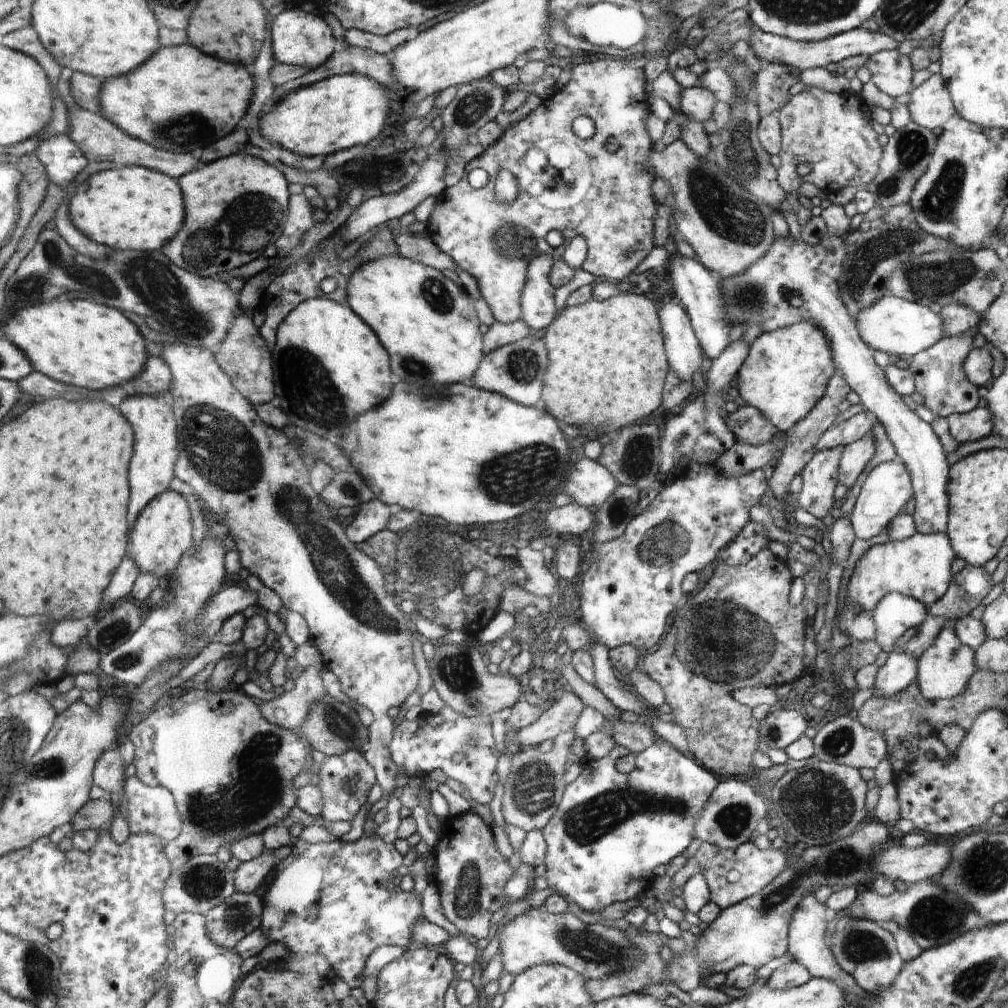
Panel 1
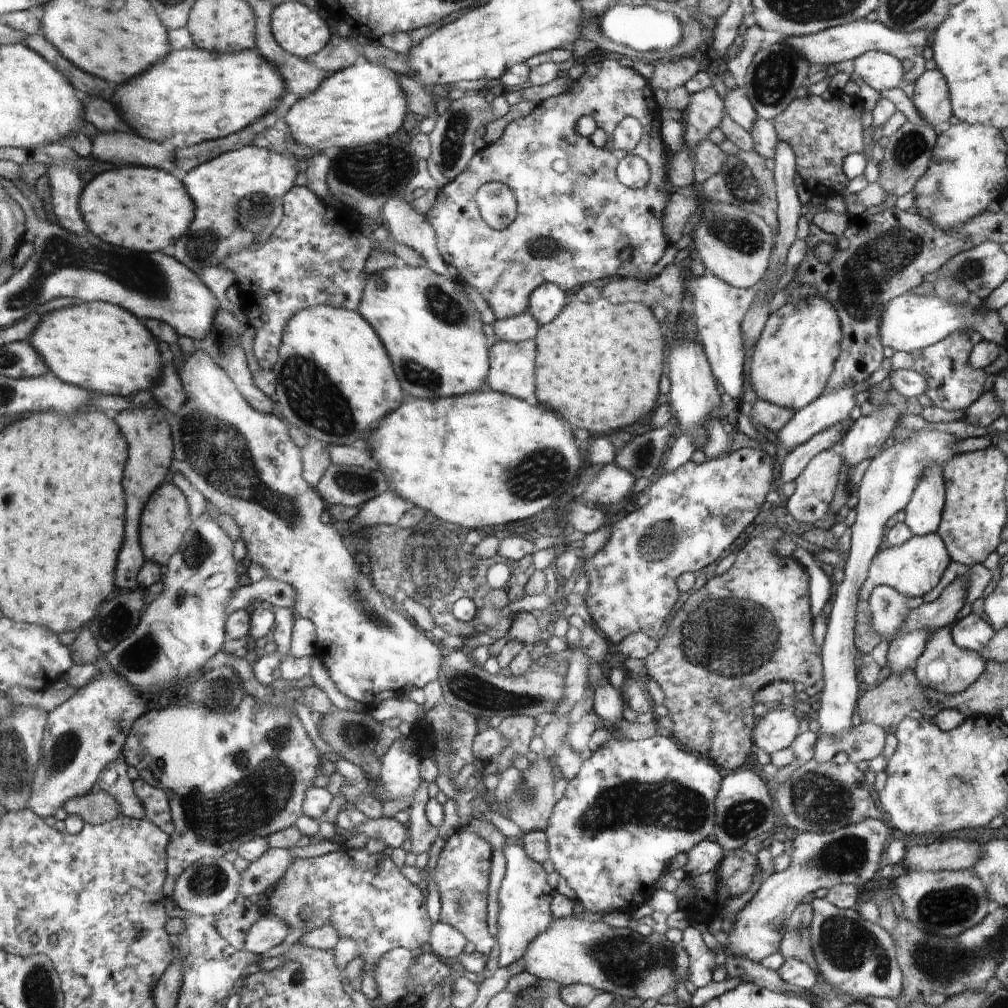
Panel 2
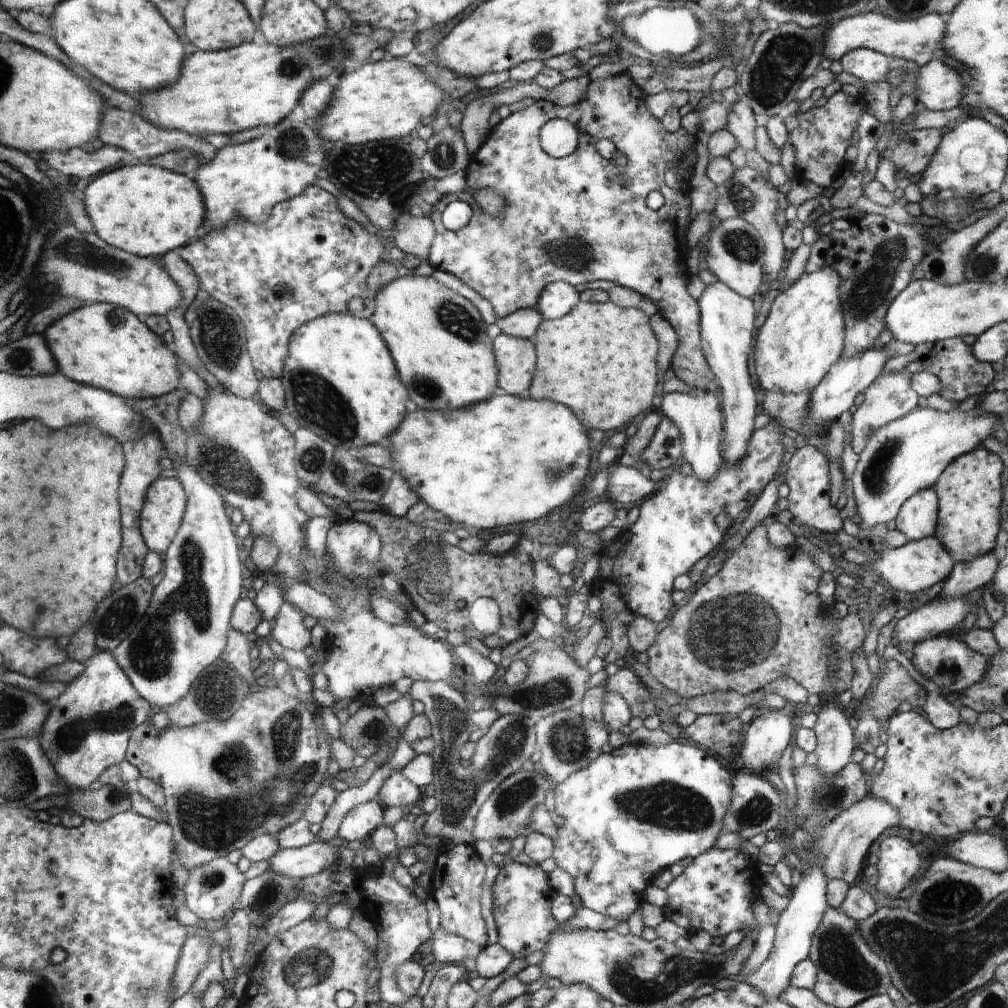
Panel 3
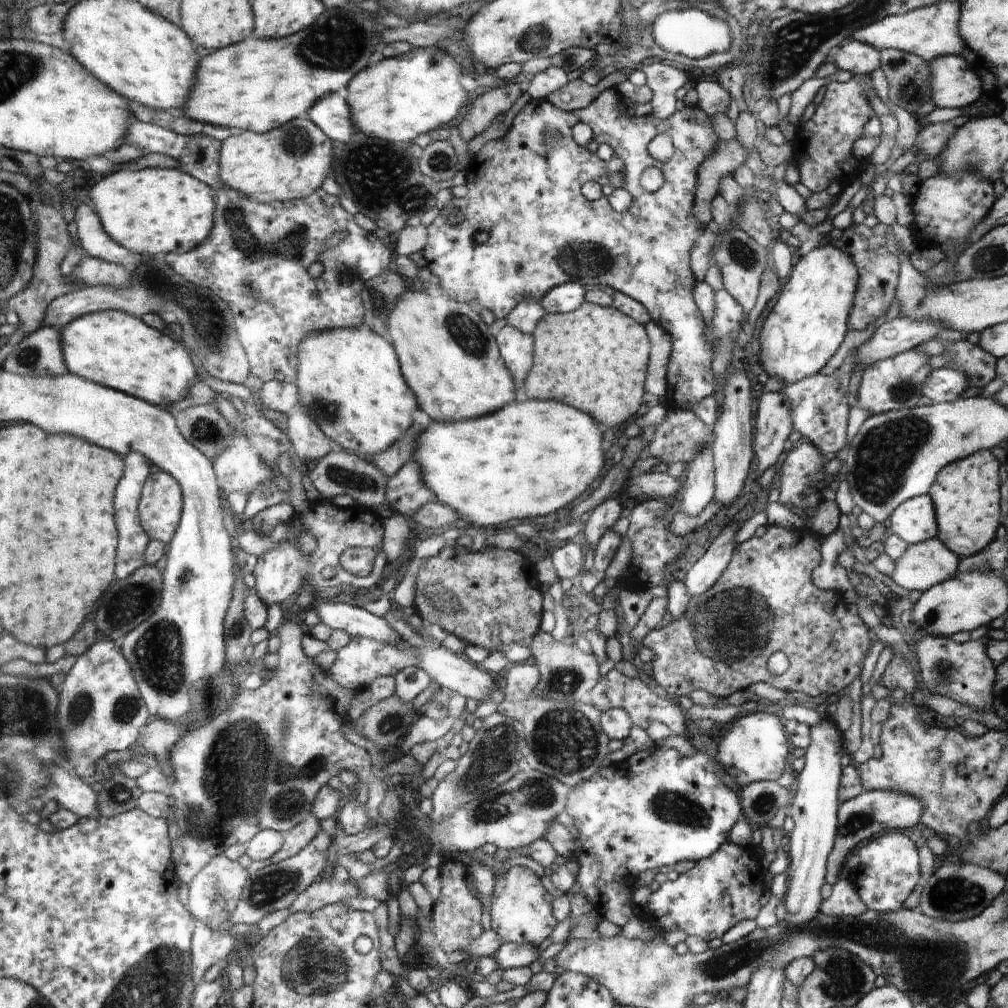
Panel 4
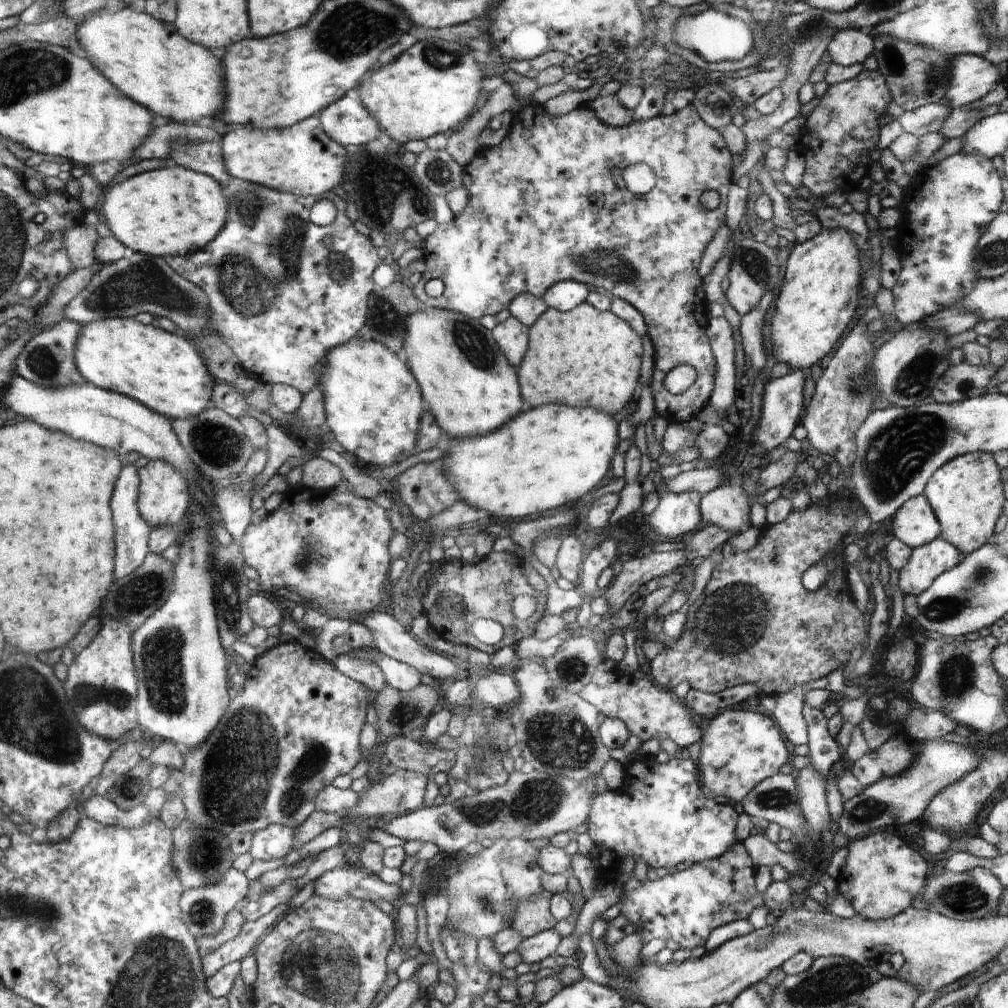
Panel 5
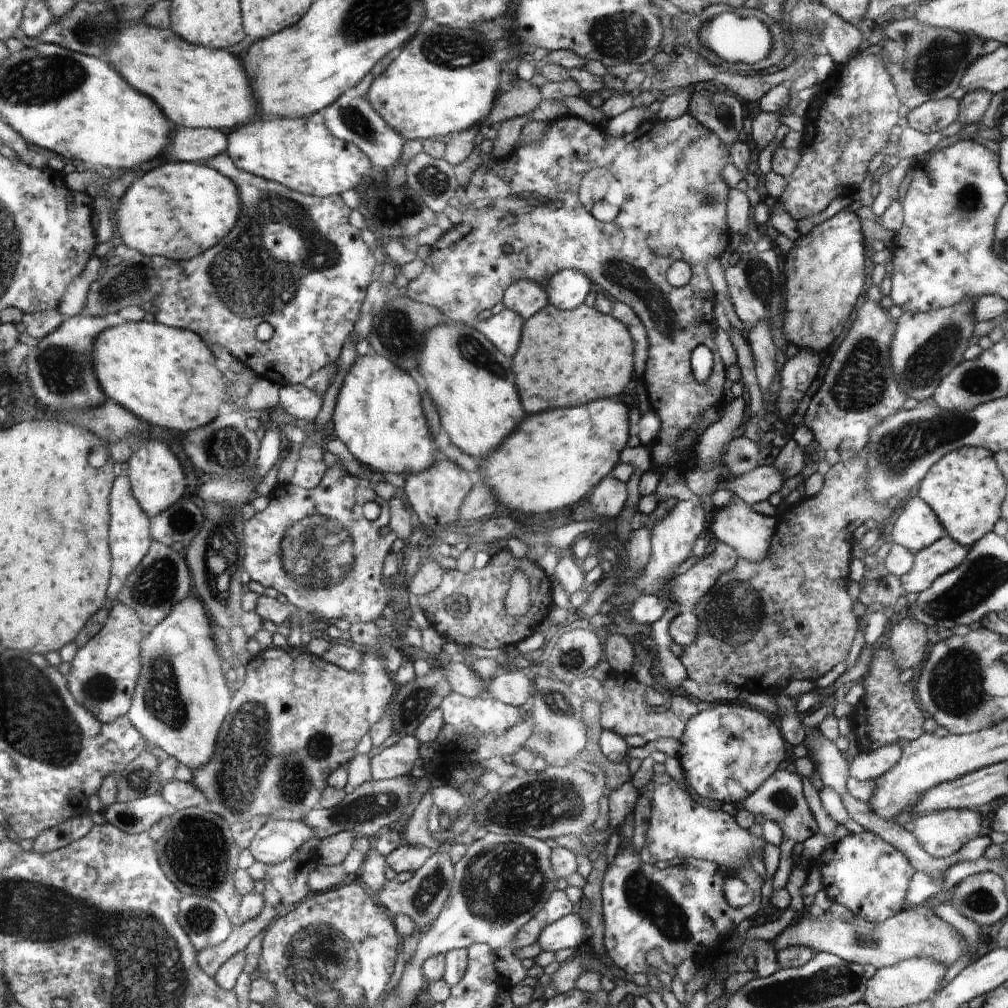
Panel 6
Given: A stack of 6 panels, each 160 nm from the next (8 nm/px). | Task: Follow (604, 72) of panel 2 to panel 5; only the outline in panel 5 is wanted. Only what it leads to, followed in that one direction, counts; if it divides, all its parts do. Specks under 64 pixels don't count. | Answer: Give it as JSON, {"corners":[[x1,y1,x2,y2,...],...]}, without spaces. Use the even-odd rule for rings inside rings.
{"corners":[[690,103,680,110,674,111,669,115,658,115,645,121,633,120,627,127,617,127,607,125,596,118,596,113,590,107,580,107,571,110,568,114,558,116,551,115,546,109,540,107,524,108,513,116,511,130,503,138,500,144,493,147,480,148,478,154,463,168,465,185,469,190,469,203,464,210,454,219,450,219,446,224,437,225,437,229,423,239,422,260,426,270,422,278,416,285,411,286,413,295,421,300,421,303,427,307,444,307,446,310,456,311,468,315,473,319,481,319,485,315,498,314,501,310,509,308,510,304,522,293,537,295,539,299,544,298,545,293,558,281,576,281,577,283,592,284,596,288,606,288,614,297,626,300,632,304,636,310,644,317,647,326,647,335,655,348,655,370,653,374,653,384,650,386,653,397,656,416,666,418,670,424,676,422,687,423,706,406,715,387,716,359,713,355,706,328,709,320,710,300,705,295,703,278,698,275,698,268,704,250,718,230,725,223,726,195,728,194,732,183,731,172,733,168,733,158,731,152,726,146,722,133,715,128,708,126,700,118,695,106],[636,163,648,164,654,171,657,181,654,188,646,194,627,195,625,200,620,202,608,201,605,206,597,207,591,200,592,190,588,189,590,176,594,174,594,166,608,166,613,174,614,180,619,186,626,189,625,183,621,178,621,172,624,168],[706,190,716,190,720,194,720,204,716,209,710,210,700,203,700,196],[433,278,440,278,444,283,444,291,439,297,431,297,424,291,424,285],[675,366,692,366,697,372,694,384,679,395,673,395,666,390,663,380,664,377]]}

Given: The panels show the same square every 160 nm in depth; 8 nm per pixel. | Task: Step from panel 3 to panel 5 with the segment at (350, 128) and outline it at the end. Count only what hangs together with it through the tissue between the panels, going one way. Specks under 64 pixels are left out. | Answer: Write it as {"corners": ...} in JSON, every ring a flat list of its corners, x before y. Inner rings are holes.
{"corners":[[428,36,408,47,396,60,365,76,358,92,383,136,400,147,408,141,425,141,440,132,451,133,474,110,480,96,480,80,482,70,468,47]]}

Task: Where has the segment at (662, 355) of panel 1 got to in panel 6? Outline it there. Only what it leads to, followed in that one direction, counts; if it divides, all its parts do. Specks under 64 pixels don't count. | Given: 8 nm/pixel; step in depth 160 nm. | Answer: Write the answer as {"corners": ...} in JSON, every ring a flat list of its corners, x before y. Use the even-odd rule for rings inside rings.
{"corners":[[550,303,540,312,542,314,537,313,524,320,522,328,526,326,526,338,522,338,522,354,517,353,518,358,514,358,514,370,518,370,518,390,522,390,522,402,526,402,528,414,582,406,596,398,614,398,626,390,634,370,634,344,622,322,584,305,578,306,578,310,562,312],[572,348,578,352,574,354,578,356,578,382,574,384]]}

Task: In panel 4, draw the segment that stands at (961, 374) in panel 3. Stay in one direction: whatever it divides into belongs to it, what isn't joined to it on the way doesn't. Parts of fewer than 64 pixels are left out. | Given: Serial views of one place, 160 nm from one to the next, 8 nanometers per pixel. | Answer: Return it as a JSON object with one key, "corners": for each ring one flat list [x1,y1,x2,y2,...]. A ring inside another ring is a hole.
{"corners":[[966,339,946,342,943,356,946,359,944,367,965,374,967,388,984,388,997,376,997,358]]}

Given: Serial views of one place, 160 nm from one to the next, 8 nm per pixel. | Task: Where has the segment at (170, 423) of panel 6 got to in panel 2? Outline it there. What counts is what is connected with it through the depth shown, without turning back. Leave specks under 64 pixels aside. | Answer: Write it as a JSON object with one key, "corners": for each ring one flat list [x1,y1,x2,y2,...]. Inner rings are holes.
{"corners":[[102,301,82,302,82,304,74,304,67,307,61,307,48,314,46,319,41,320,30,335,28,340,33,347,41,354,46,366,49,367,49,374,54,375,57,379,61,379,65,383,70,383,78,387,86,388,87,391,96,390,102,394,114,394,121,397,129,397,137,392,151,390,156,382,160,381,160,370,162,370,163,358,160,358,156,337,133,315,130,311,123,309,121,306,113,305,112,303,103,303]]}

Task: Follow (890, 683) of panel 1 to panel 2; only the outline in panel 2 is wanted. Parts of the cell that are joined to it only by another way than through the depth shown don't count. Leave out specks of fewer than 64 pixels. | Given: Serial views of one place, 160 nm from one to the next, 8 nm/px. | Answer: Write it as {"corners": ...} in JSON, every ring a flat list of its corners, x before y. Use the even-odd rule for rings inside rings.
{"corners":[[916,631,907,635,896,637,887,651,887,666,890,674,902,674,907,670,915,668,918,658,924,652,928,631]]}

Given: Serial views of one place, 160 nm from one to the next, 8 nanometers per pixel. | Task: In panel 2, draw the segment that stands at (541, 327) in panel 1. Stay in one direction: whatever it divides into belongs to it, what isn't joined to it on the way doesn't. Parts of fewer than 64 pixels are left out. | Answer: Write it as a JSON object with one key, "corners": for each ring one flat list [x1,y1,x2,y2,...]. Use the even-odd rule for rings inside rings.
{"corners":[[554,283,537,286,536,292,529,298,526,312,533,315,540,326,549,325,561,314,566,304,566,294]]}

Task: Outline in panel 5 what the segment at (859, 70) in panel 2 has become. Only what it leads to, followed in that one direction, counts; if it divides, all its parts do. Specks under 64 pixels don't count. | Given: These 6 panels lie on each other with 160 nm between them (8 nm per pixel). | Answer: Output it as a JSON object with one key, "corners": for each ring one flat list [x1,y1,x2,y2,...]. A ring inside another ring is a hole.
{"corners":[[844,29,829,40,827,50,836,64,862,64,873,54,873,36,865,30]]}

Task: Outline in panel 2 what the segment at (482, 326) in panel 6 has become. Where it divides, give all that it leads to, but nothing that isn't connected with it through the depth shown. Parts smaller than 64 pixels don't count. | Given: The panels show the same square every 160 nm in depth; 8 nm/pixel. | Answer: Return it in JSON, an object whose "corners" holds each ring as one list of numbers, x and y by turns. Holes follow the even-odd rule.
{"corners":[[535,339,521,343,494,341,490,347,490,370,486,377,488,388,526,402,536,402,536,346]]}

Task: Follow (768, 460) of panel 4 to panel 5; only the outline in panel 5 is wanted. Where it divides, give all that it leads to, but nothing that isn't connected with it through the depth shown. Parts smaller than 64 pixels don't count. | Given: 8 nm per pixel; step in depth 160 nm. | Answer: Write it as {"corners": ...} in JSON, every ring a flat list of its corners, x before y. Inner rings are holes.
{"corners":[[800,369,790,370,782,378,773,379,764,383,764,395,761,410,761,420,759,422,759,433,756,444,760,450,774,450,792,436,792,431,796,428,798,418,803,412,803,388,805,377]]}

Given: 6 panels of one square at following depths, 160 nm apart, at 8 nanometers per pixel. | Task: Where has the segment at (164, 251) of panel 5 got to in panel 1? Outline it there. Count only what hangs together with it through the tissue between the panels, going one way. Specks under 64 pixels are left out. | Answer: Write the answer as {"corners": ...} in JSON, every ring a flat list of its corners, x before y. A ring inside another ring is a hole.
{"corners":[[124,165,120,169,109,169,90,175,82,184,76,187,76,192,68,200,69,214,79,231,98,244,108,245,118,250,158,250,185,222,185,200,177,181,167,174,138,165]]}

